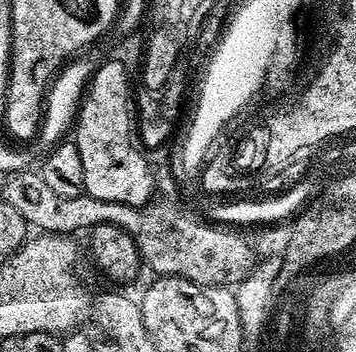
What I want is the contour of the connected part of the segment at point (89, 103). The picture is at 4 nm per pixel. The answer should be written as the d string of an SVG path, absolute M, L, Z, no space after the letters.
M114 59L98 65L76 116L75 140L83 159L83 179L88 196L145 207L150 204L149 196L155 183L151 179L151 161L144 157L145 153L135 140L135 109L132 104L129 106L128 71Z

